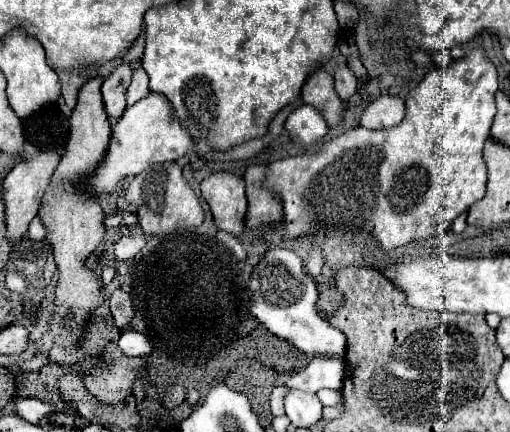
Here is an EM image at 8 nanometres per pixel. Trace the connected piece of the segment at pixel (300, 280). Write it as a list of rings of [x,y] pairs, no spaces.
[[[286,248],[268,250],[264,260],[254,268],[248,282],[254,304],[252,314],[278,338],[292,342],[306,354],[342,354],[346,350],[344,332],[336,330],[326,318],[316,312],[316,282],[306,272],[298,254]]]

